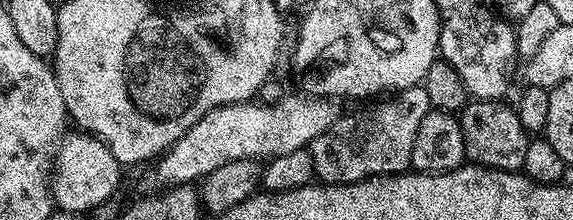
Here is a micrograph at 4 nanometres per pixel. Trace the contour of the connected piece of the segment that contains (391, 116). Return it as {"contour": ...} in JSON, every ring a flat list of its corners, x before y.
{"contour":[[417,84,374,103,376,105,371,105,368,109,359,109,348,117,336,116,335,122,321,135,317,135,317,139,311,141,309,152,313,159,315,177,322,184,352,185,358,181,368,181,370,177,391,177,394,173,405,173,411,169,413,143,417,139,417,131,421,131,425,115,433,109,429,91,425,91,423,84]]}

